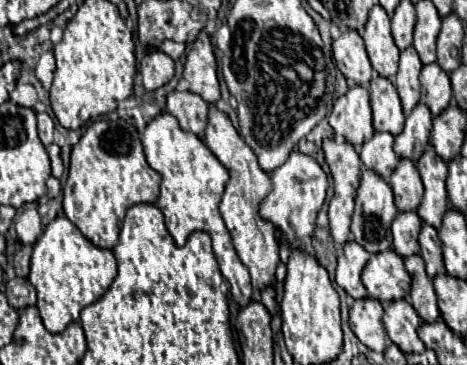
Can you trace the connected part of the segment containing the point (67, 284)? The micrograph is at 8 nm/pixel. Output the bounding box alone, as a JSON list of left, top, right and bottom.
[29,214,117,334]

